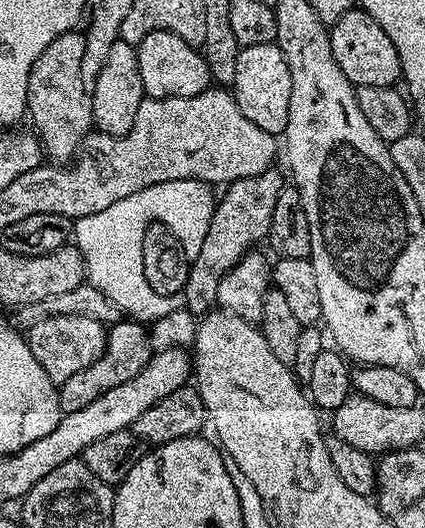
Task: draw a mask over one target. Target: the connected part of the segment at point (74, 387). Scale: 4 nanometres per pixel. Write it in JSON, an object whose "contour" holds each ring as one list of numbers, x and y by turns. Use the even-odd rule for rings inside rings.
{"contour":[[117,321,108,328,105,337,105,352,95,365,75,373,66,383,60,384,62,412,83,409,83,405,91,405,95,397,107,393,107,389,115,389,115,385,123,385,123,381,131,381,135,373,139,373,149,364,155,350,154,344,149,344,146,324,140,321],[129,322,129,323,125,323]]}

